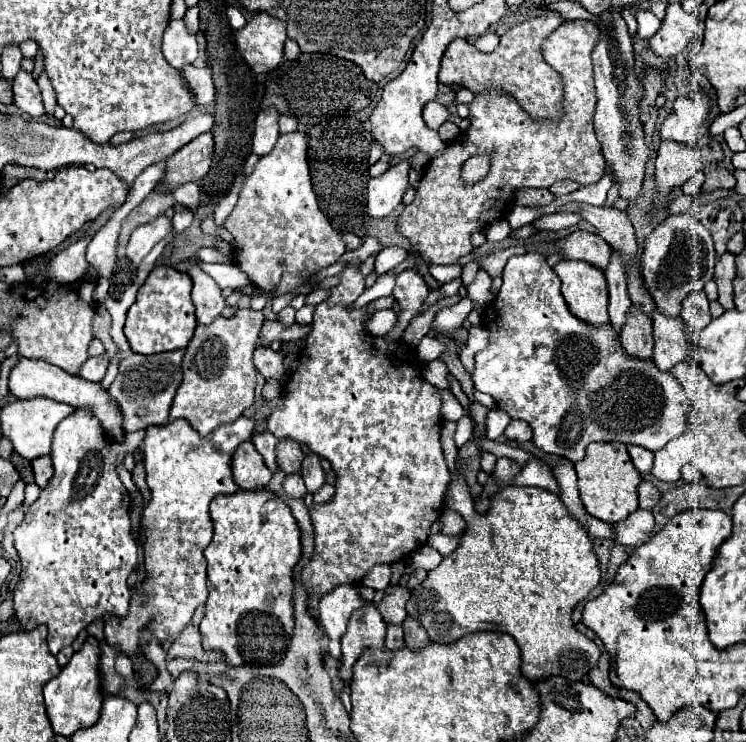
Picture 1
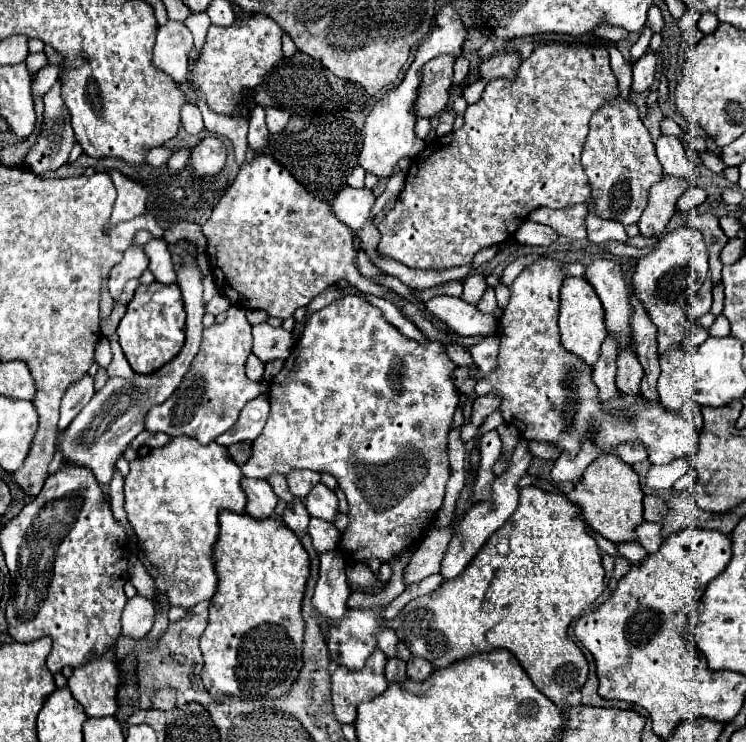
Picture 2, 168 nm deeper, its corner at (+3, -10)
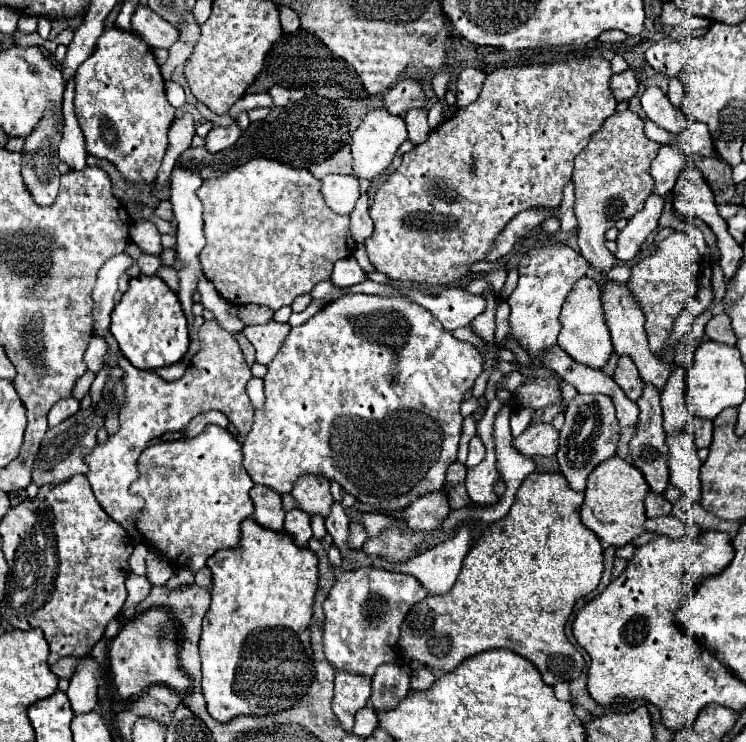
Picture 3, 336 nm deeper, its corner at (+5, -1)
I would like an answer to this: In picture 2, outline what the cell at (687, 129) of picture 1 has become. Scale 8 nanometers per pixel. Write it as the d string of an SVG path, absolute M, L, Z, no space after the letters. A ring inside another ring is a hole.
M661 136L655 142L657 148L657 158L663 166L663 174L669 176L679 176L679 178L689 178L691 176L691 162L685 154L685 146L681 144L681 140L677 136Z

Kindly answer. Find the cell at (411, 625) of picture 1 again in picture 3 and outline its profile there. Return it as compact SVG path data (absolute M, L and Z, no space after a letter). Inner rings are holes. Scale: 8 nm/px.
M417 667L415 669L415 675L411 677L411 689L413 691L427 691L431 685L433 685L435 677L429 669L423 669L423 667Z

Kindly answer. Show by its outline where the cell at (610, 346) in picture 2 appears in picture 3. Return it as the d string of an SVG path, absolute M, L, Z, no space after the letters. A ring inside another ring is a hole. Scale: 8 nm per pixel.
M579 395L573 399L565 411L565 423L559 433L559 451L557 461L561 473L567 477L569 487L575 491L585 489L585 481L589 473L603 463L605 459L613 457L617 451L619 441L619 423L615 417L615 407L607 395Z

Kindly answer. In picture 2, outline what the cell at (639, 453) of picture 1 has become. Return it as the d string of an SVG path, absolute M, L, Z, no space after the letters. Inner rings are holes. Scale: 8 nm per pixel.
M627 442L625 446L619 446L615 450L615 454L629 466L635 466L635 464L639 464L639 462L643 462L647 458L645 448L639 442Z

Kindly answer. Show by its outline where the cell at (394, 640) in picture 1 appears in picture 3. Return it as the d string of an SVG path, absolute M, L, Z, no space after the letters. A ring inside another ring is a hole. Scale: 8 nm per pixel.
M385 663L371 679L371 707L375 711L391 711L409 693L409 667L405 663Z

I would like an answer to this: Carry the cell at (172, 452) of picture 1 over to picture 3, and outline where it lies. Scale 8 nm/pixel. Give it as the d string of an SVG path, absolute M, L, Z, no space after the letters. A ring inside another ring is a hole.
M209 425L203 433L191 439L165 441L147 447L139 459L139 479L133 481L131 493L145 499L145 511L139 517L139 533L147 545L159 549L177 567L189 567L193 573L205 567L207 557L221 549L233 549L241 539L241 521L253 517L253 503L249 497L255 485L243 469L241 443L223 427Z

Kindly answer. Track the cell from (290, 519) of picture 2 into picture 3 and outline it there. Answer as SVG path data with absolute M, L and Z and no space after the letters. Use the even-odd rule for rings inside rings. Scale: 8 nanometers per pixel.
M293 509L285 515L285 533L289 537L293 537L293 541L299 547L307 547L307 541L311 539L313 531L311 531L311 523L307 513L303 513L301 509Z

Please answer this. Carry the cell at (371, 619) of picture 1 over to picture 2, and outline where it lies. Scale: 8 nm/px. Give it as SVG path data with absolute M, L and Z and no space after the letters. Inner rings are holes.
M375 648L363 670L349 670L347 666L339 666L331 674L331 700L335 718L341 724L353 724L357 716L357 704L363 700L373 700L377 694L387 690L385 662L387 656Z

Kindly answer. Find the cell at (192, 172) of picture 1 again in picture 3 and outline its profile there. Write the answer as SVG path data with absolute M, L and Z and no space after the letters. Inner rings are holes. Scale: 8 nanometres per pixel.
M237 123L229 125L229 127L213 127L213 129L209 131L207 139L205 139L205 141L207 141L205 147L207 147L207 151L211 151L211 153L219 153L219 151L223 151L223 149L227 149L227 147L231 147L233 143L236 143L241 135L243 135L243 131Z

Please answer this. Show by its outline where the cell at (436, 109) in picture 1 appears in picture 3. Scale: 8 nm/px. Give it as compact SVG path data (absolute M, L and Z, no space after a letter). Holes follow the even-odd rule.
M421 107L421 109L413 109L405 115L405 123L407 123L407 131L409 131L409 139L419 145L423 143L429 133L431 133L431 127L427 123L427 109Z

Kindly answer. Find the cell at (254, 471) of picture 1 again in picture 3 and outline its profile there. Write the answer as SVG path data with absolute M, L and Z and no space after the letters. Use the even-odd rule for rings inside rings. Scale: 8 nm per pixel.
M255 485L251 489L251 499L253 499L253 505L255 505L253 519L261 527L267 527L267 529L273 529L273 531L283 531L285 511L281 507L281 495L271 491L269 487Z

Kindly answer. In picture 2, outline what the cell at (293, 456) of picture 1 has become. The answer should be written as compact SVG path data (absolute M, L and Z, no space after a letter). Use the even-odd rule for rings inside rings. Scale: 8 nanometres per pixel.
M291 470L287 476L287 486L293 496L305 498L309 490L319 482L319 478L321 478L319 472L313 470Z

